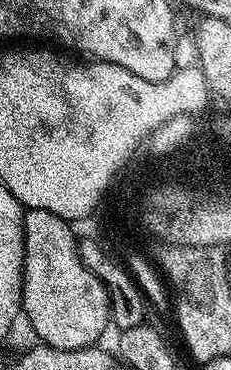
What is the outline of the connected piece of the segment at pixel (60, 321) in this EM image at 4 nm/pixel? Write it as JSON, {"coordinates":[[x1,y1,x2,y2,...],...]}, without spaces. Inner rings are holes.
{"coordinates":[[29,208,23,215,23,241,25,262,23,263,23,311,31,328,42,343,57,350,77,350,100,343,107,324,112,323,111,293,99,276,87,268,79,253,79,240,71,233,72,225,57,214,40,208]]}

